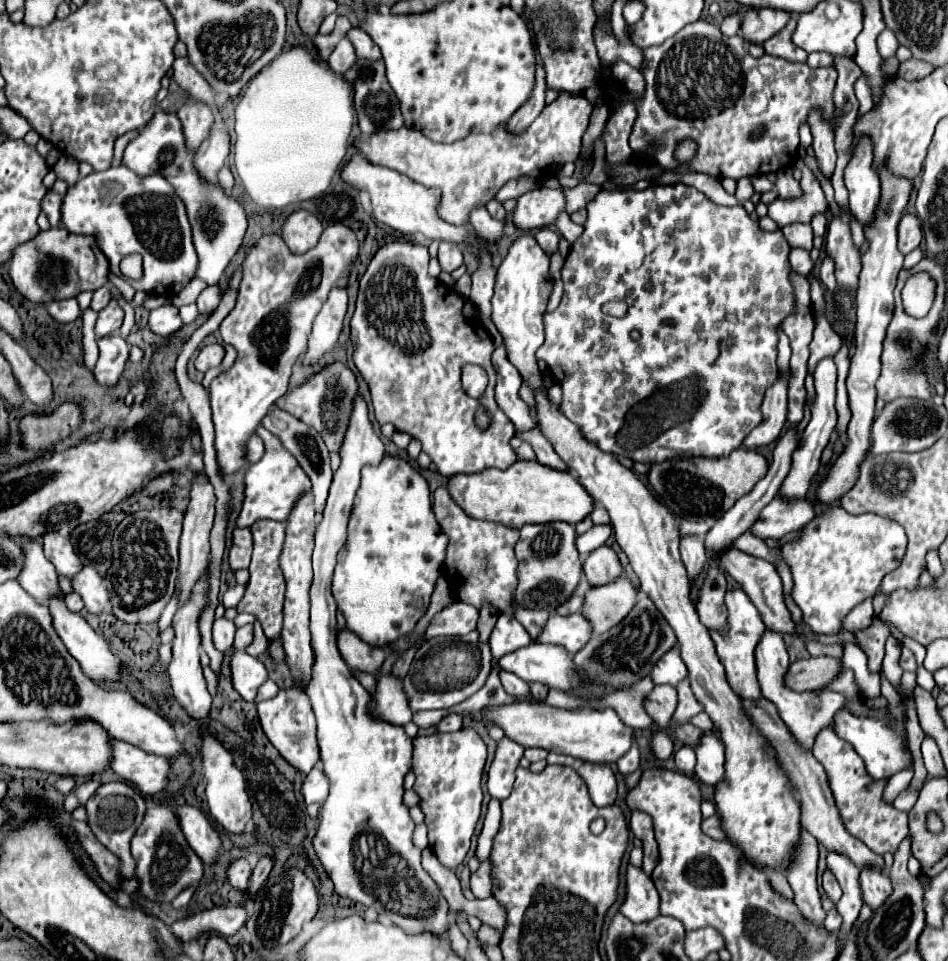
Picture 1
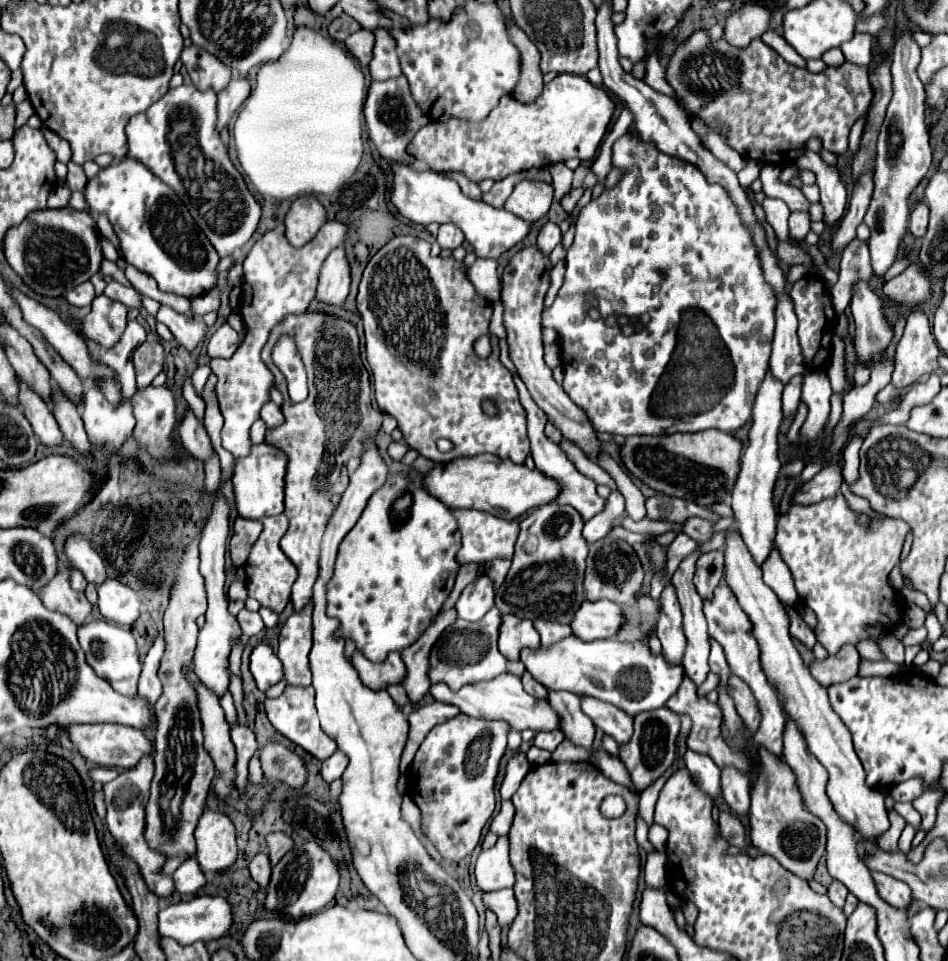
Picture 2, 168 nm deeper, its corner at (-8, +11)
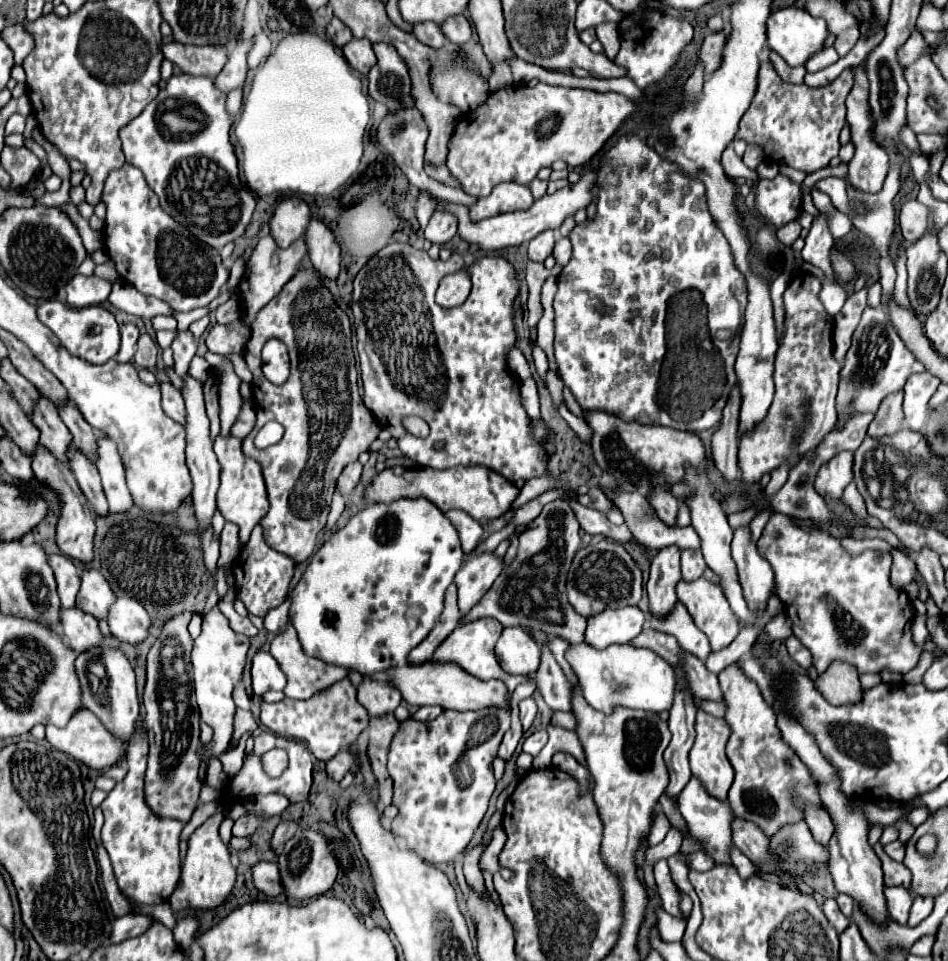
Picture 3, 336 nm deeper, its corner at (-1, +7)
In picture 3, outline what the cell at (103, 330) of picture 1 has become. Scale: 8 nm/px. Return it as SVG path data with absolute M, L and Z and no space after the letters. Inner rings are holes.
M45 301L37 307L37 313L39 313L39 321L43 325L47 325L59 337L61 345L67 347L67 351L71 355L77 355L89 363L101 365L109 359L113 359L119 351L119 325L117 325L115 317L103 307L73 309L59 301Z

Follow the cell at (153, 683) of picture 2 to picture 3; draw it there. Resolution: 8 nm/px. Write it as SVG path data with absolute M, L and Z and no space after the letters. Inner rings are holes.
M137 721L137 733L127 741L127 777L107 793L105 801L101 803L101 811L105 815L105 825L101 831L103 845L109 853L115 879L119 889L135 899L137 903L155 905L165 903L179 879L179 833L183 829L181 821L163 819L153 815L143 799L143 777L147 769L147 755L149 755L149 741L145 721Z

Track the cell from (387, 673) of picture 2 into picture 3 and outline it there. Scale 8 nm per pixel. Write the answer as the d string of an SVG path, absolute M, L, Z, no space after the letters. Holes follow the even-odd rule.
M363 677L363 683L357 689L357 701L369 711L369 715L383 715L401 703L401 693L393 689L391 681L375 681L371 677Z

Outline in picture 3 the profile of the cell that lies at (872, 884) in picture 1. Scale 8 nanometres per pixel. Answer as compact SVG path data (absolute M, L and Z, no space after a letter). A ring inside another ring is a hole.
M885 887L885 899L889 905L889 915L893 921L897 921L899 925L905 925L909 919L909 909L911 909L911 893L907 889L893 889L893 887Z

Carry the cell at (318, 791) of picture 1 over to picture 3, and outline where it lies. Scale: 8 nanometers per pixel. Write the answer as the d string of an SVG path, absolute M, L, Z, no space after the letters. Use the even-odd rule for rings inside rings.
M341 751L327 763L327 775L333 781L341 781L351 767L353 767L353 755L349 751Z

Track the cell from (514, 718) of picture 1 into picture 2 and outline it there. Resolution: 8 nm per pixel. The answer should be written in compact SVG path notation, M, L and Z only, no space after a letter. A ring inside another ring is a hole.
M504 673L492 681L468 683L460 691L450 691L446 683L430 685L430 695L440 703L456 705L462 713L468 713L470 717L476 717L476 719L504 719L516 731L532 729L534 733L538 733L538 731L558 729L558 717L548 705L548 701L542 701L524 693L520 679L512 673Z

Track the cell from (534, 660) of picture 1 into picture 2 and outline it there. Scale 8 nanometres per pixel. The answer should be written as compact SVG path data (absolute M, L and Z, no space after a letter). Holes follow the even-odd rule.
M570 635L564 641L552 645L552 649L524 649L520 661L524 663L526 671L546 689L564 689L576 695L590 695L616 705L628 715L664 707L684 679L682 665L668 663L664 653L654 655L646 641L582 641Z

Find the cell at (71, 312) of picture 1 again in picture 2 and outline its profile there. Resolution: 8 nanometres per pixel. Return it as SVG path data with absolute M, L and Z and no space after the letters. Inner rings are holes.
M86 281L84 285L78 285L76 289L72 289L72 291L66 293L66 299L68 299L72 305L76 305L76 307L86 307L86 305L90 305L94 297L96 297L96 293L94 293L94 287L92 287L90 281Z

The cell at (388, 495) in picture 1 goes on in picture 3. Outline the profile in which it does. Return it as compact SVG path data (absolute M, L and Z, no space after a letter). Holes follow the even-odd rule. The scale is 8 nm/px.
M423 497L421 499L397 499L397 501L389 503L389 505L387 503L373 503L373 505L365 507L355 517L351 517L349 523L343 529L333 533L331 539L325 541L319 547L319 551L309 561L305 575L301 577L297 587L289 593L289 599L291 599L289 613L293 617L293 625L295 625L297 633L301 637L303 649L311 657L319 657L319 659L323 659L327 663L341 665L341 667L347 667L347 669L357 669L361 675L373 675L377 671L387 671L389 667L405 665L409 651L413 647L417 647L417 643L421 643L427 637L427 633L433 629L433 625L435 625L435 621L437 621L437 617L439 617L439 613L443 609L445 589L453 583L453 577L459 571L463 557L465 557L465 553L461 549L461 543L459 543L459 537L457 537L457 529L453 529L453 523L449 523L447 517L439 509L435 509L431 501L425 501ZM387 517L395 517L395 525L393 527L389 527Z

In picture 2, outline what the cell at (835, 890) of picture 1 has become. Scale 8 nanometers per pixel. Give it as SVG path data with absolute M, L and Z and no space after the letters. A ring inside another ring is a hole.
M832 881L832 885L828 887L828 897L838 909L844 907L846 895L848 895L848 889L844 889L844 885L840 885L840 881Z

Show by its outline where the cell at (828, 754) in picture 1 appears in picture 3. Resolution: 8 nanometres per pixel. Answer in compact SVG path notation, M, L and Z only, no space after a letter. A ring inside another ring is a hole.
M877 843L875 847L875 853L879 855L881 863L883 863L883 873L885 873L885 885L901 885L905 889L911 889L911 873L909 869L903 865L903 863L897 863L893 861L881 843Z

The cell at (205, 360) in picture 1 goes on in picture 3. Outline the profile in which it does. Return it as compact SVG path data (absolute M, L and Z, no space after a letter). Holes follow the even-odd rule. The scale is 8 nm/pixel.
M235 321L229 325L215 325L207 335L207 349L217 355L243 353L247 341L249 329L241 321Z

